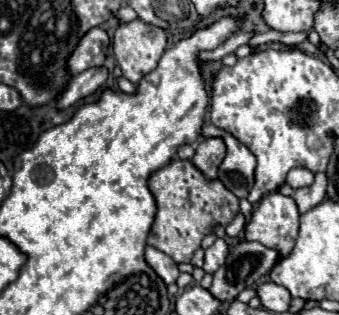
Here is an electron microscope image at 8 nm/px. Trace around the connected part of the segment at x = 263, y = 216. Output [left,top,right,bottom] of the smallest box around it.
[244,192,298,258]

